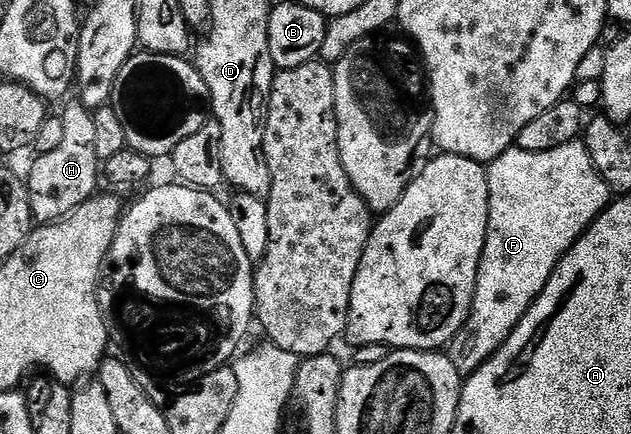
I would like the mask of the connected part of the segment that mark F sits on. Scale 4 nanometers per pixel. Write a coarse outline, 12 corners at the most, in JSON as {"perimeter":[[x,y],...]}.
{"perimeter":[[582,139],[487,168],[472,376],[613,193]]}

